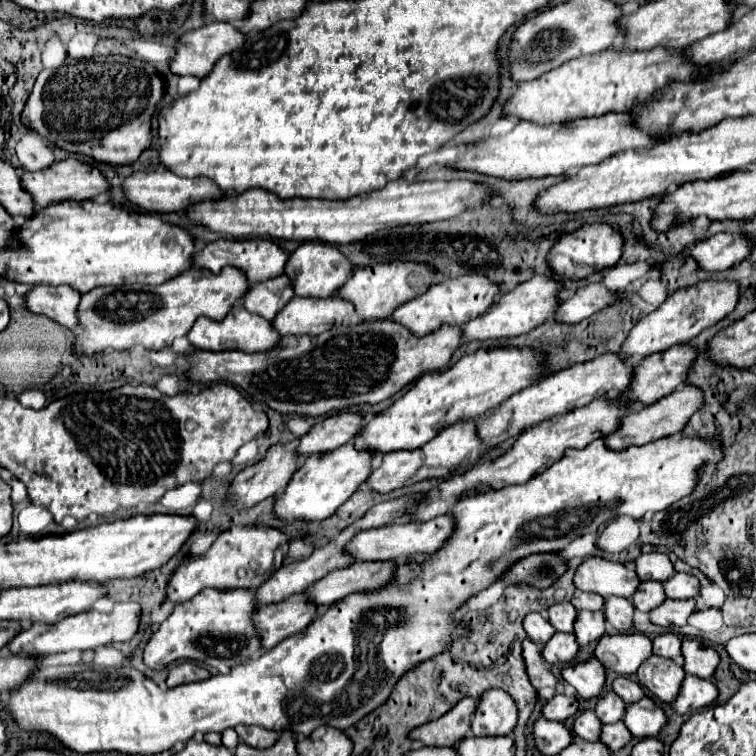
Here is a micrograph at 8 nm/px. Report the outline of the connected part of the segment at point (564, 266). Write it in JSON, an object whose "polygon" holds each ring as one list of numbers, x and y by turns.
{"polygon":[[607,222,583,224,579,230,569,232,569,234,563,234,555,242,555,246,551,248,551,252,547,256,547,262,549,262,549,266,559,276,579,280,579,278,587,278,593,272,599,272,599,270,605,270,605,268,615,266,619,262,619,258,621,258,623,244,625,244,623,236,619,232,615,232,615,228,611,224,607,224]]}

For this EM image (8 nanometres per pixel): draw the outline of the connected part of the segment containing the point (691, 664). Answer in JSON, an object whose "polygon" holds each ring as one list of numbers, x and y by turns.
{"polygon":[[697,638,683,640,683,656,685,656,685,664,683,664,685,672,699,678,711,678,721,662,719,652,713,646,699,644]]}

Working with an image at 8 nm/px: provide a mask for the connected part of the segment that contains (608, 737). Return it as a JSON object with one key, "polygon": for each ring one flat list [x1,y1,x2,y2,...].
{"polygon":[[615,722,615,724,605,724,603,732,601,732,601,742,605,742,611,750,619,750,623,748,629,740,631,740,631,732,627,730,627,726,623,722]]}

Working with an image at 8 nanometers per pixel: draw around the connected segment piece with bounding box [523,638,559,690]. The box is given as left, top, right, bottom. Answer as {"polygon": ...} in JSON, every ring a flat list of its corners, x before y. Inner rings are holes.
{"polygon":[[529,638,523,640,523,658,525,658,525,664,527,664,529,680,537,690,541,690,545,686,551,686,551,688,557,686,559,680,555,678,555,674,549,670,547,662,543,660,541,648,535,642,531,642]]}

